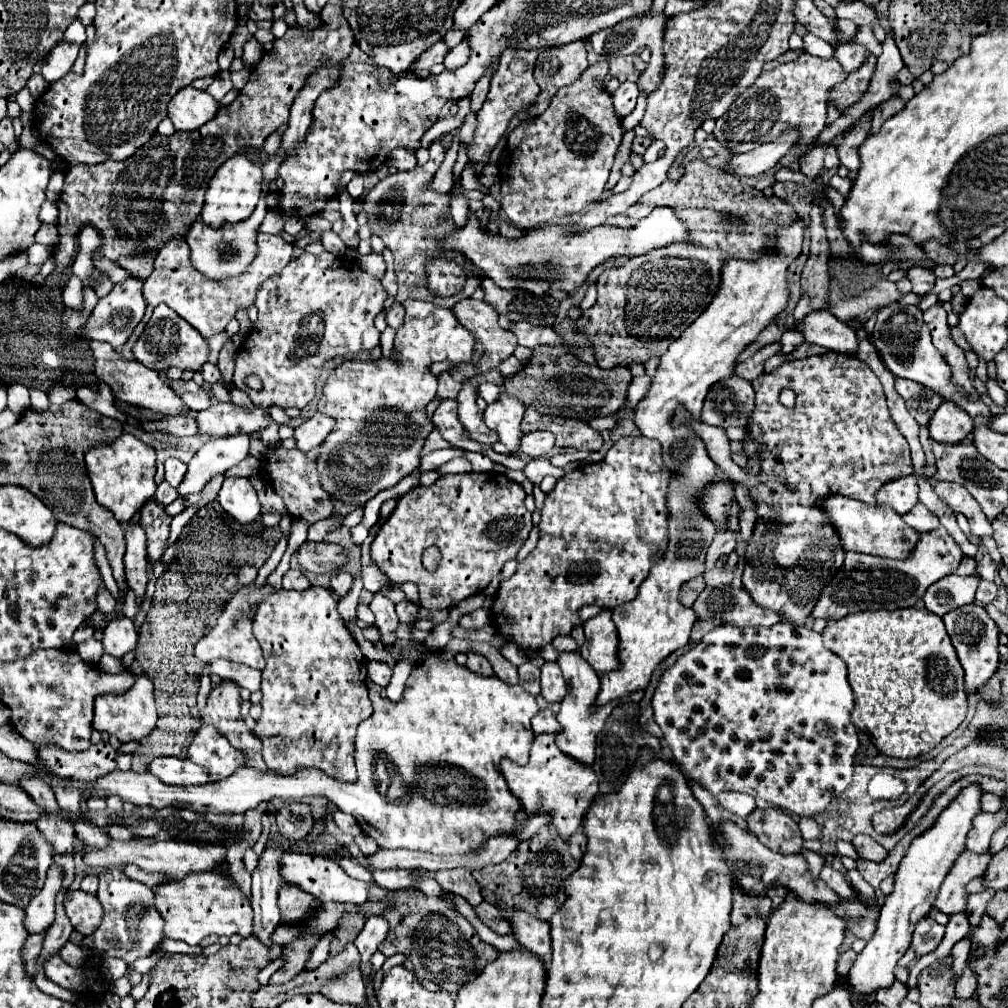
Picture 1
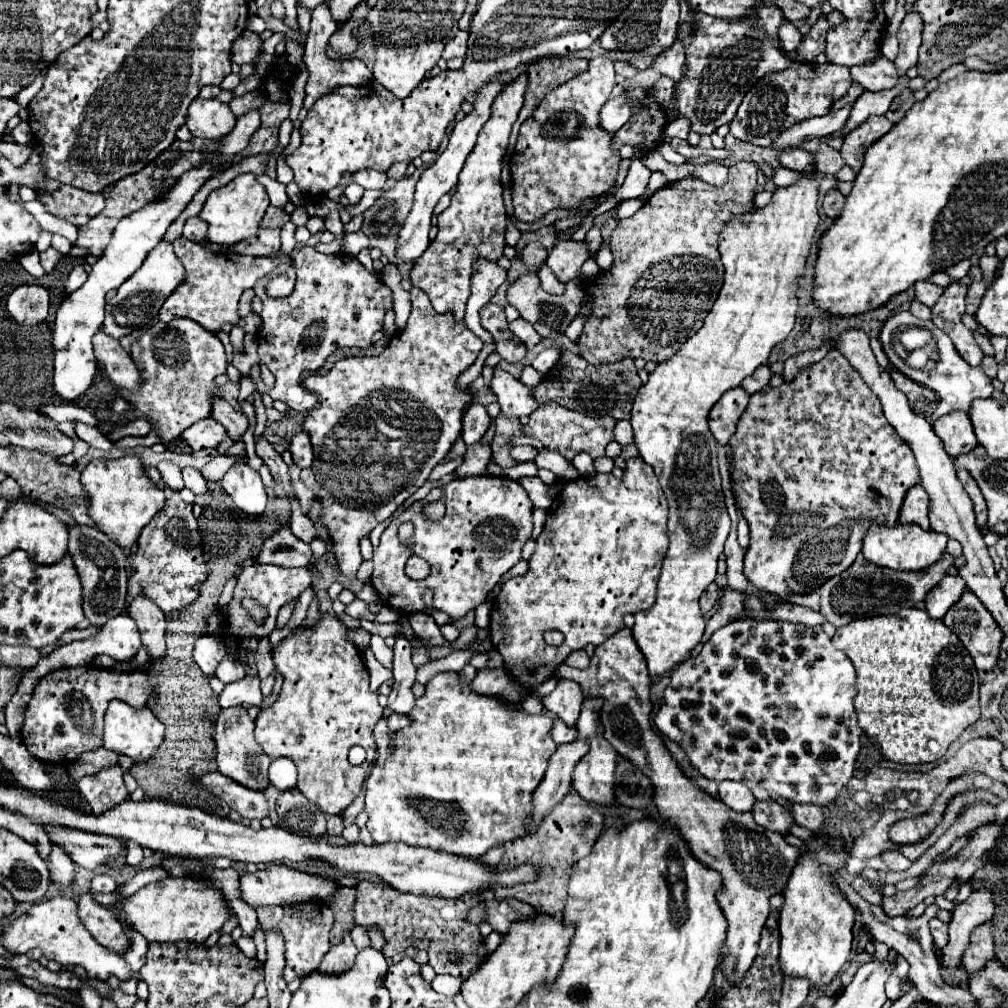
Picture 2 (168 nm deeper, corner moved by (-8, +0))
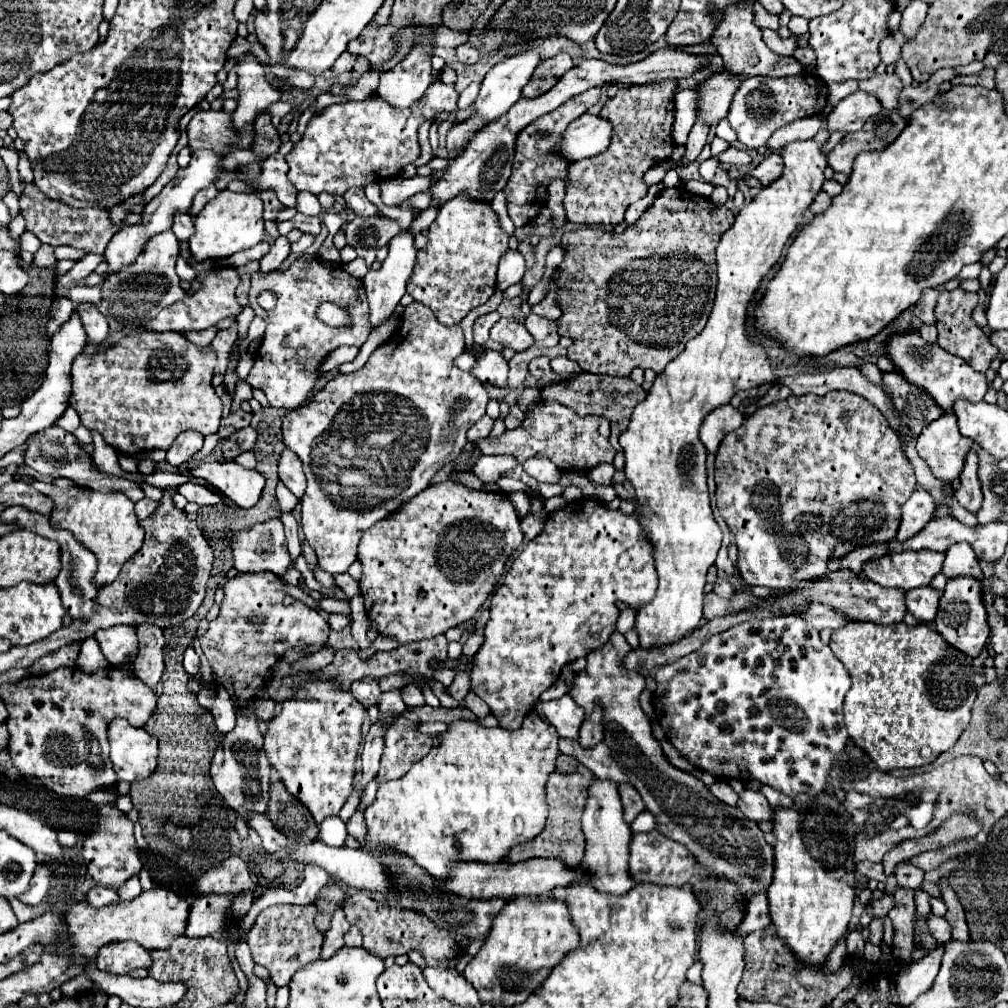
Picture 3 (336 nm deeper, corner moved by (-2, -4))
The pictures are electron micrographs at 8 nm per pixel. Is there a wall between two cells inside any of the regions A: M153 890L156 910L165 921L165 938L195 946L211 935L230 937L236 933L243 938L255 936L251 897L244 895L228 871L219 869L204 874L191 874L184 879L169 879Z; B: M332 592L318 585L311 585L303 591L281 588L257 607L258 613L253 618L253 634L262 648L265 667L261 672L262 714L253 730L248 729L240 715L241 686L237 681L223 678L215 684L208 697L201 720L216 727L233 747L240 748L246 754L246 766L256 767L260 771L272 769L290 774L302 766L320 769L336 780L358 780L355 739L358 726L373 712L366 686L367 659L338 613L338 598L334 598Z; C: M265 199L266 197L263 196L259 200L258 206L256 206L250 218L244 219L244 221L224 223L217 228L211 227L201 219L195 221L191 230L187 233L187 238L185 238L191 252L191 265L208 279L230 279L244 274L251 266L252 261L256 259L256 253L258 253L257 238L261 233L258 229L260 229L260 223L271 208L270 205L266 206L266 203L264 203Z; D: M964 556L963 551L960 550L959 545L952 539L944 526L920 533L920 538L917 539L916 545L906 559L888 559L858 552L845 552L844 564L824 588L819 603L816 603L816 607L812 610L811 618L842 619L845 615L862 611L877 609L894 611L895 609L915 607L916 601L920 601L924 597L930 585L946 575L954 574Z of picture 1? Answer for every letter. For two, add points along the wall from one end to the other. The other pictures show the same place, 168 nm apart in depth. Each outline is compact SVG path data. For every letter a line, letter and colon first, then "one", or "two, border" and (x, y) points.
A: one
B: two, border (253, 730), (252, 732), (262, 743), (261, 754), (267, 768)
C: one
D: one

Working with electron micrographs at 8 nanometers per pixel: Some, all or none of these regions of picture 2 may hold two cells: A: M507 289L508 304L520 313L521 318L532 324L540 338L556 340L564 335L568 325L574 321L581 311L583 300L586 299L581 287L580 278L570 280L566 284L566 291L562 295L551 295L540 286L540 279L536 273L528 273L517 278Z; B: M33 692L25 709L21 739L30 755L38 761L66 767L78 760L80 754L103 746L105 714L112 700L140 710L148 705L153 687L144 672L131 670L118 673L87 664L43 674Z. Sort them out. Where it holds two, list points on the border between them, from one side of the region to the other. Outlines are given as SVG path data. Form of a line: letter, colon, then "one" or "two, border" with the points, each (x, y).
A: one
B: one

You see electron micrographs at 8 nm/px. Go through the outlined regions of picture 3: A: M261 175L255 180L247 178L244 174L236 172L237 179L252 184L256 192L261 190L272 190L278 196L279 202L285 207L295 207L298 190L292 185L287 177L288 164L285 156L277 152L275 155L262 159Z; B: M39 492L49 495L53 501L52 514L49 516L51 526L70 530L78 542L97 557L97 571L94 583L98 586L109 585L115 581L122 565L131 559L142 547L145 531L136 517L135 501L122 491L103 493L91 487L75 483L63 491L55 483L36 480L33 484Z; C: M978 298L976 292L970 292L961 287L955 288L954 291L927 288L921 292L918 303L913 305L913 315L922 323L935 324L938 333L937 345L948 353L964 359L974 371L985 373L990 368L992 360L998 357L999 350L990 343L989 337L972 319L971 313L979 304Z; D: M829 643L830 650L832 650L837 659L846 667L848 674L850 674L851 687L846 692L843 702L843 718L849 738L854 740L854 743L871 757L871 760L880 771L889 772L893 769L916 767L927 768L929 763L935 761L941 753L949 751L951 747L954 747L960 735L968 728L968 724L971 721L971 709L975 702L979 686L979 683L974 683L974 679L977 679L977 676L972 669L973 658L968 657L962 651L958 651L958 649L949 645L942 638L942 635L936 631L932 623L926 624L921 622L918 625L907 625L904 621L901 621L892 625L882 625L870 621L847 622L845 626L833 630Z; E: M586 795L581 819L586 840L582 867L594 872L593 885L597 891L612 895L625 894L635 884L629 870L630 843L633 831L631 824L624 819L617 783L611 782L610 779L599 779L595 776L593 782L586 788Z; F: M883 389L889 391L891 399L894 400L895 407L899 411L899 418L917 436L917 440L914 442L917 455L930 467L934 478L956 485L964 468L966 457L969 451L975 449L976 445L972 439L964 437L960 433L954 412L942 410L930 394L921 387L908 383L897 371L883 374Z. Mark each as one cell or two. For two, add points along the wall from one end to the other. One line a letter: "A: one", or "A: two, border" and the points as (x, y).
A: one
B: one
C: two, border (942, 289), (937, 296), (933, 308), (935, 323)
D: one
E: one
F: two, border (944, 412), (930, 422), (916, 435)

